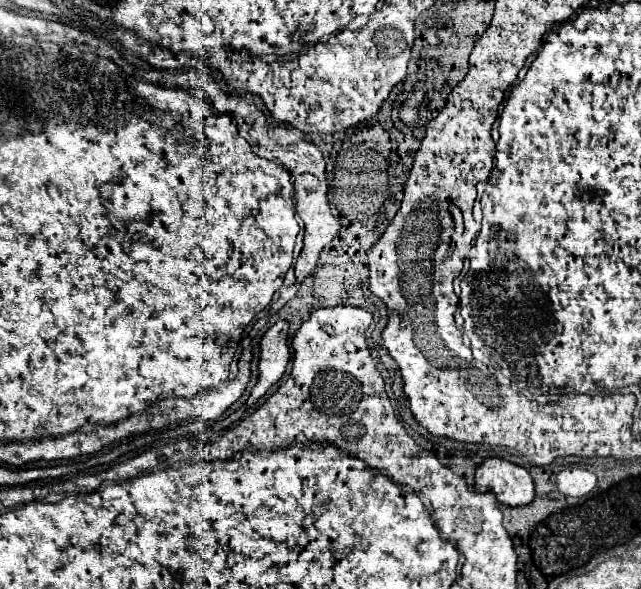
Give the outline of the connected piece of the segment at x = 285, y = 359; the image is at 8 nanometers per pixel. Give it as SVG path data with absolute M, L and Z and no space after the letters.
M277 320L261 338L261 354L259 354L259 376L257 384L251 390L247 404L257 402L287 370L289 364L289 348L287 348L289 324L285 320Z

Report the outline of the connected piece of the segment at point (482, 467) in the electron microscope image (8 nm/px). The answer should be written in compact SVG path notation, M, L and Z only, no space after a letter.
M485 458L477 466L475 490L493 492L497 500L507 506L525 506L535 496L529 472L503 458Z

